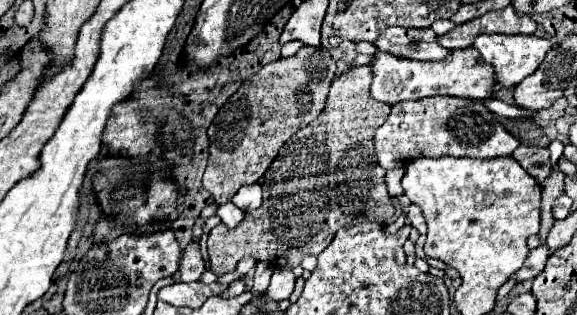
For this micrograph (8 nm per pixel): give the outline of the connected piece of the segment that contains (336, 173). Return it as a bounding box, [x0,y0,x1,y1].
[208,65,394,275]

